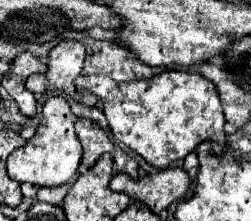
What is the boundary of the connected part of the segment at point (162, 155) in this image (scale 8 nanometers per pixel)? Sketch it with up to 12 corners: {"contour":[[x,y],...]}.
{"contour":[[165,70],[77,76],[115,140],[155,168],[225,146],[215,84]]}

